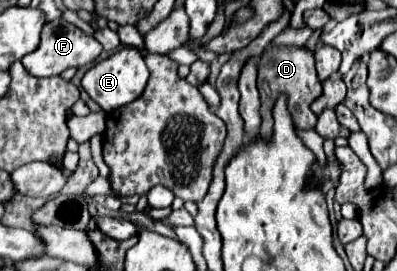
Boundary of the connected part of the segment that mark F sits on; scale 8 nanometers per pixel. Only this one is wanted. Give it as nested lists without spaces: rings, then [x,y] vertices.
[[[60,17],[44,25],[38,49],[22,57],[22,65],[34,77],[52,77],[52,75],[60,75],[68,67],[82,67],[82,65],[94,63],[100,57],[100,53],[102,53],[102,45],[92,35],[82,33],[78,27],[74,27],[72,23]]]

